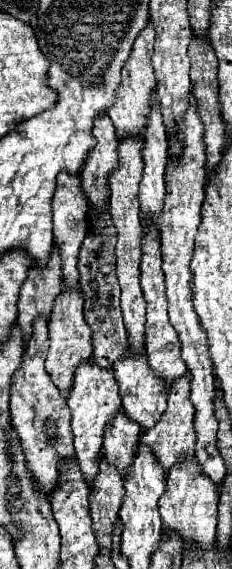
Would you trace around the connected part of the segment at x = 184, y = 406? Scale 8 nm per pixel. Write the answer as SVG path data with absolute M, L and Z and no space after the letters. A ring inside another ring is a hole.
M190 373L182 375L182 379L176 379L172 387L168 389L168 409L162 413L158 423L142 435L142 443L150 445L154 455L158 457L160 465L164 469L170 469L178 461L182 461L186 455L194 455L194 443L196 443L196 431L194 431L194 405L190 403Z

